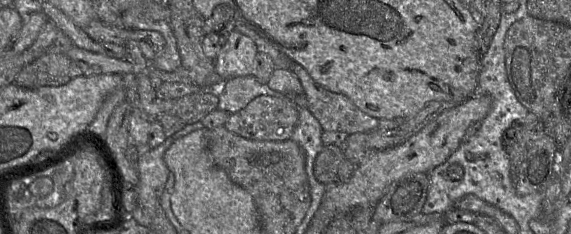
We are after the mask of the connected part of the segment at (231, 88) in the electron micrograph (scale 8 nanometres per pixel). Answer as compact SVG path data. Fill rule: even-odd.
M253 75L228 79L221 86L209 90L216 91L219 100L217 109L230 114L242 110L258 96L289 97L259 83Z

